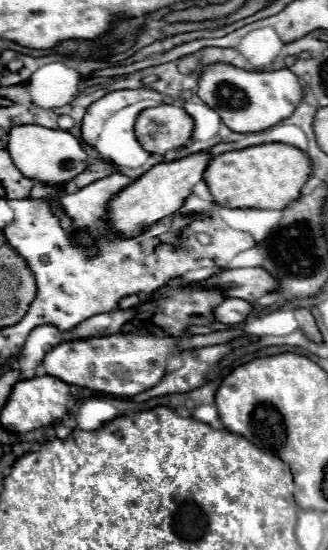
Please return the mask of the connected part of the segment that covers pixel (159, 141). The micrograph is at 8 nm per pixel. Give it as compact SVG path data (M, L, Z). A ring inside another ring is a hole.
M159 104L145 108L135 122L135 136L139 144L151 154L165 154L181 148L193 132L193 118L173 104Z

